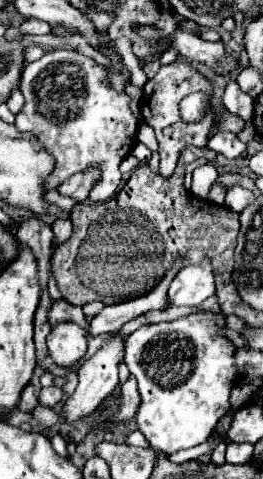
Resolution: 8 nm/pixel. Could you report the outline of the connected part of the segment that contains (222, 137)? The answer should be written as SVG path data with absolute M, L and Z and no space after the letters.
M219 132L209 140L209 148L225 156L227 160L233 160L245 152L247 144L241 142L233 132Z

